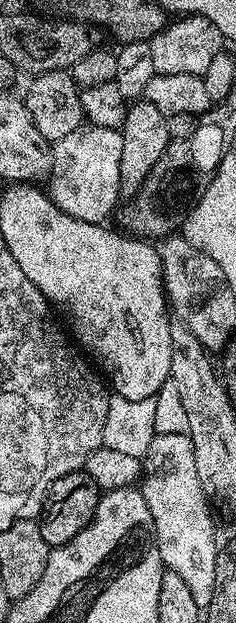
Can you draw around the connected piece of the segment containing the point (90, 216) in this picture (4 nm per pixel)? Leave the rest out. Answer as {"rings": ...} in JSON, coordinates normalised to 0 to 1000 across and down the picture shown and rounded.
{"rings":[[[356,197],[309,215],[229,226],[216,238],[208,287],[191,295],[216,323],[314,353],[436,360],[449,347],[508,326],[513,210],[496,205]]]}

